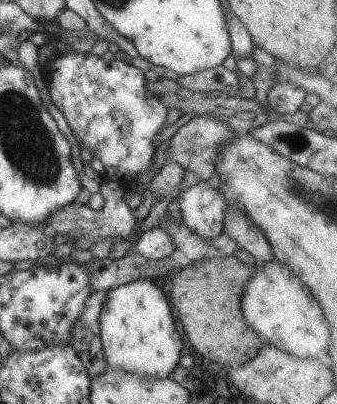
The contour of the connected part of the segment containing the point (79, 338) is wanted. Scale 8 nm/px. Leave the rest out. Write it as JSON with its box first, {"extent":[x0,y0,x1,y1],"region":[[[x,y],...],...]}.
{"extent":[68,291,108,378],"region":[[[94,291],[87,297],[81,317],[73,323],[71,331],[73,339],[68,344],[81,359],[89,378],[99,375],[108,366],[102,349],[99,325],[105,301],[107,301],[107,291]]]}

